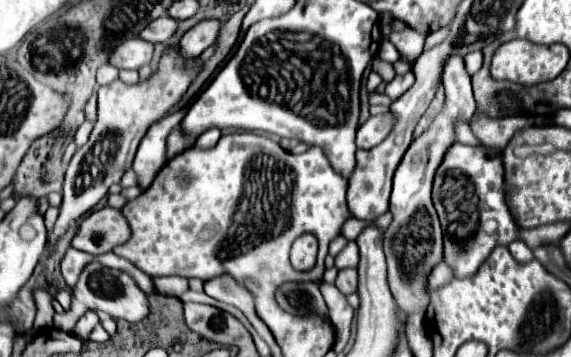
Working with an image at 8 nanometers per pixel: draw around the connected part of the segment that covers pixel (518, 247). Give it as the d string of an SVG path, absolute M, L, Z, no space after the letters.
M515 240L508 245L513 257L520 263L526 263L534 259L532 250L522 241Z

